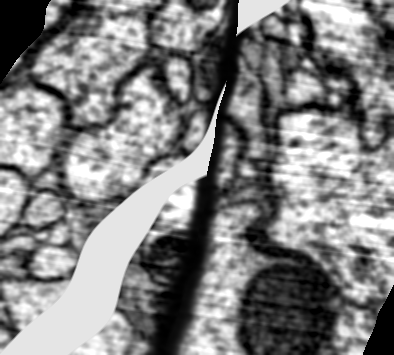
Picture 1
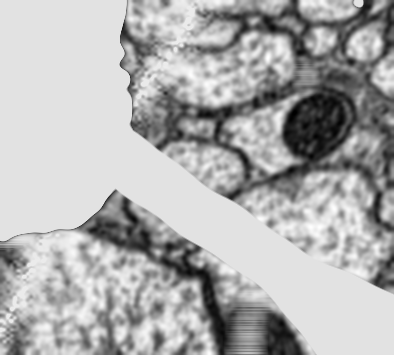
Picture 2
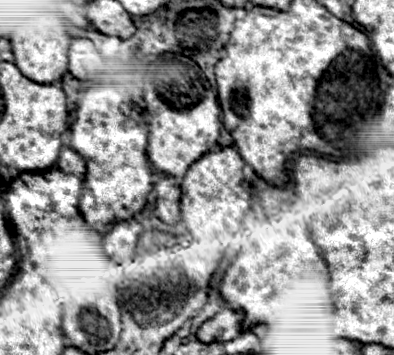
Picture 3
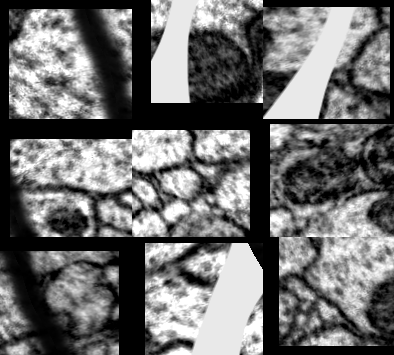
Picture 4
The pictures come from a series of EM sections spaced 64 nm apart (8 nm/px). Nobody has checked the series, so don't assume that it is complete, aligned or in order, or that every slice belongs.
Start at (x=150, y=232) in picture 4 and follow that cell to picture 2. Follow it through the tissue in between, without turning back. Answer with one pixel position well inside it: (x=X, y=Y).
(x=366, y=42)

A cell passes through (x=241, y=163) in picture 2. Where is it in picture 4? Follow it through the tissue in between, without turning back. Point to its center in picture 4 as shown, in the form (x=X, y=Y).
(x=2, y=307)

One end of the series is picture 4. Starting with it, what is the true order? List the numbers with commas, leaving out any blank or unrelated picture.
4, 1, 3, 2

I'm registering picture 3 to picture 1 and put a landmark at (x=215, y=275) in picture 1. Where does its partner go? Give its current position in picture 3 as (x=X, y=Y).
(x=280, y=111)

